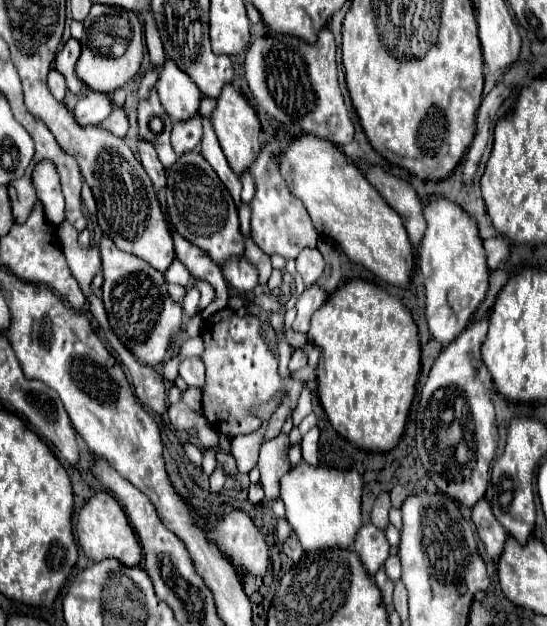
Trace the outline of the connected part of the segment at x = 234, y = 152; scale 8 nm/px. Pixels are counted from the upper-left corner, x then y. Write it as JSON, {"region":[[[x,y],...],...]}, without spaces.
{"region":[[[233,85],[225,87],[223,89],[223,95],[217,99],[217,107],[211,115],[211,123],[213,123],[213,129],[217,133],[217,139],[219,139],[219,145],[225,153],[225,159],[229,163],[229,167],[241,175],[243,171],[249,169],[249,165],[257,159],[259,151],[261,151],[261,143],[259,143],[259,133],[261,133],[261,125],[259,125],[259,119],[253,111],[253,107],[249,105],[249,101],[233,89]]]}

